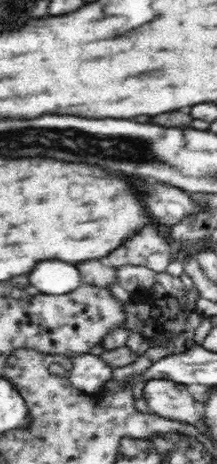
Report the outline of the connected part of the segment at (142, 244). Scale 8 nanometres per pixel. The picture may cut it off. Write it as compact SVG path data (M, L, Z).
M147 227L143 235L135 235L131 243L125 243L123 247L115 249L111 255L99 261L114 268L123 265L141 265L151 271L163 273L172 259L171 250L169 242L161 237L157 228Z

